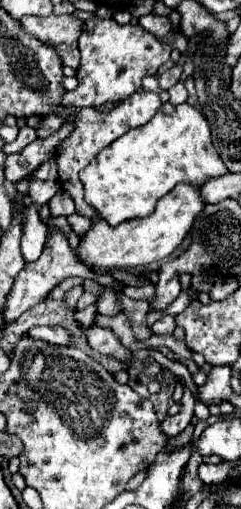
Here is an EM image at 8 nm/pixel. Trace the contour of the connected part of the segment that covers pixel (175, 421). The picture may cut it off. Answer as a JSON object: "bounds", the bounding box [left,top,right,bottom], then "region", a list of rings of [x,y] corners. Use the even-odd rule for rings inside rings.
{"bounds":[160,382,194,436],"region":[[[184,382],[184,396],[182,396],[182,402],[184,402],[184,412],[180,412],[180,414],[176,414],[176,416],[168,416],[160,426],[164,428],[164,432],[166,432],[166,436],[178,436],[188,424],[190,424],[190,420],[192,420],[192,416],[194,416],[194,404],[190,404],[190,402],[194,402],[194,396],[192,396],[192,390],[190,390],[190,386]]]}

